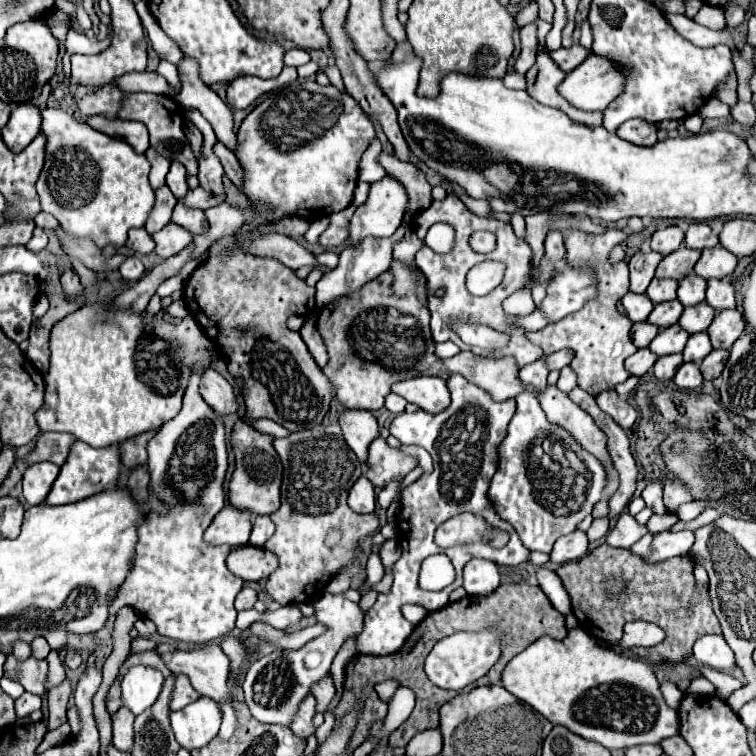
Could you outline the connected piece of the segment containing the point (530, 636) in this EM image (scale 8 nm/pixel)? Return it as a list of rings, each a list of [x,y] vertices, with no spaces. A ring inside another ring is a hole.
[[[513,583],[513,585],[499,585],[491,595],[485,595],[485,597],[471,597],[471,595],[463,597],[457,603],[449,603],[441,611],[429,613],[413,629],[413,633],[409,635],[409,639],[405,641],[405,645],[397,653],[385,655],[385,657],[373,657],[373,655],[353,657],[351,663],[347,665],[347,671],[345,671],[345,691],[343,691],[343,697],[335,709],[335,717],[343,715],[343,709],[347,709],[347,705],[351,705],[351,701],[355,701],[355,697],[359,697],[359,693],[363,691],[363,685],[367,685],[367,681],[377,683],[377,681],[395,679],[395,681],[399,681],[415,691],[417,705],[415,705],[415,711],[411,713],[411,717],[399,727],[399,731],[393,731],[393,735],[389,737],[389,745],[391,747],[405,747],[409,743],[409,739],[413,737],[413,733],[439,727],[439,707],[463,691],[443,691],[443,689],[435,687],[423,671],[423,661],[431,653],[433,645],[439,639],[443,639],[451,633],[457,633],[457,631],[479,631],[479,629],[485,629],[487,625],[501,625],[501,629],[507,633],[507,645],[503,645],[503,657],[487,673],[489,683],[499,683],[505,665],[517,653],[521,653],[525,647],[529,647],[533,641],[537,641],[539,637],[549,635],[553,639],[563,639],[567,635],[565,617],[557,609],[553,609],[551,601],[547,599],[547,595],[539,587],[531,587],[525,583],[523,585]]]

